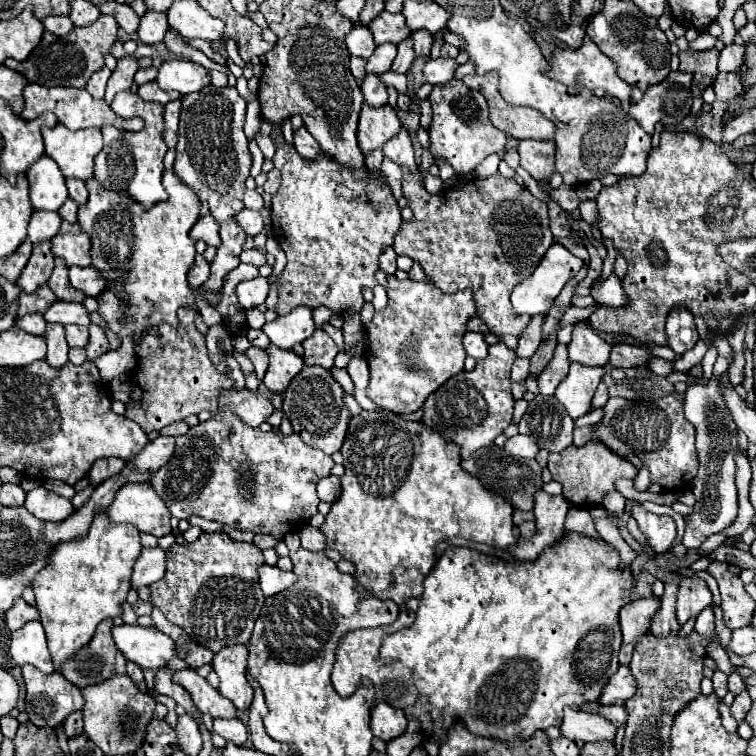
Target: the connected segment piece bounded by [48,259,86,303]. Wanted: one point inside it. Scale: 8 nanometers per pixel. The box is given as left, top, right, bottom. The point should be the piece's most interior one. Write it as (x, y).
(58, 281)

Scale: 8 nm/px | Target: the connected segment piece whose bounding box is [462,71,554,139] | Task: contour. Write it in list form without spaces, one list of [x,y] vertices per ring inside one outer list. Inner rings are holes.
[[[498,73],[486,75],[470,75],[462,79],[468,87],[478,89],[490,107],[490,115],[494,117],[492,125],[504,133],[510,133],[516,139],[552,139],[554,125],[536,109],[522,105],[508,105],[498,91]]]

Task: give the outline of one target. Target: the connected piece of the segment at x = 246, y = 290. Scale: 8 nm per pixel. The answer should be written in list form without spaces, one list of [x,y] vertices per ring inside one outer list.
[[[256,277],[256,279],[248,279],[248,281],[238,283],[236,297],[238,297],[238,301],[240,301],[240,305],[244,309],[250,309],[250,307],[262,305],[266,301],[266,297],[268,297],[268,291],[270,291],[268,279]]]

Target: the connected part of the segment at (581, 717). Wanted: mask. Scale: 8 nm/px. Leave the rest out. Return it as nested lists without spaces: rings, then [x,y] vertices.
[[[568,709],[560,725],[560,733],[572,741],[614,741],[616,727],[598,713],[584,713]]]

